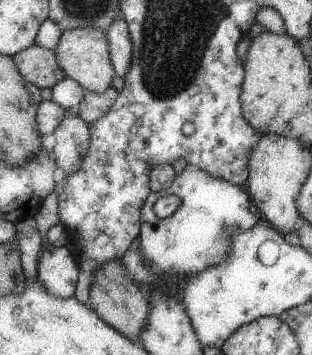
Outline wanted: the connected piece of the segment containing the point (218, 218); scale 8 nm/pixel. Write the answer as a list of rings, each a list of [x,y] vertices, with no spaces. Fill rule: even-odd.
[[[186,164],[165,190],[149,193],[141,208],[141,236],[137,249],[143,261],[162,278],[184,278],[218,266],[227,260],[233,230],[247,230],[257,223],[258,219],[248,210],[251,204],[243,187],[213,178],[199,167]],[[170,195],[179,198],[180,205],[172,215],[159,218],[154,213],[153,204],[157,198]]]

